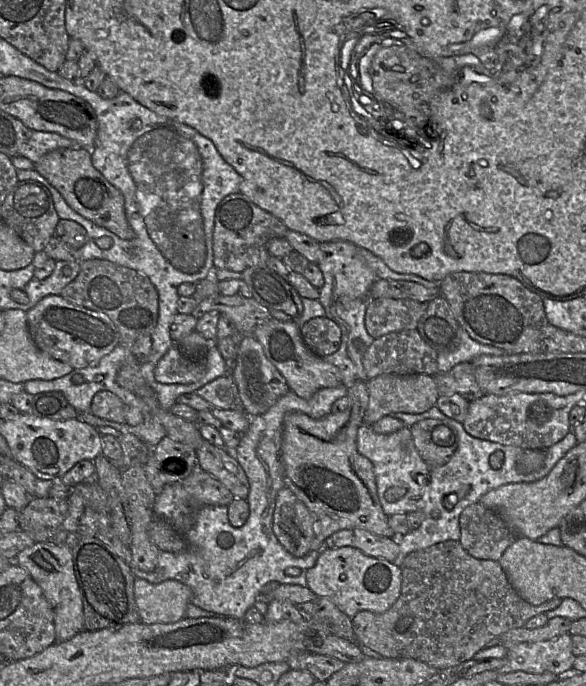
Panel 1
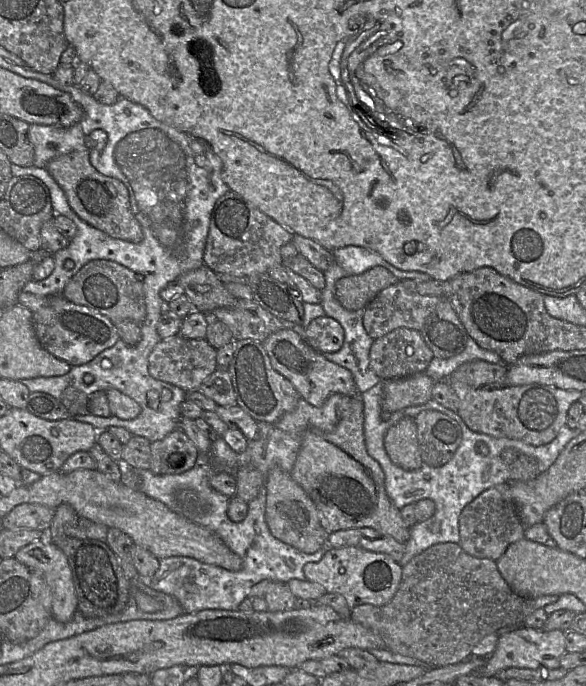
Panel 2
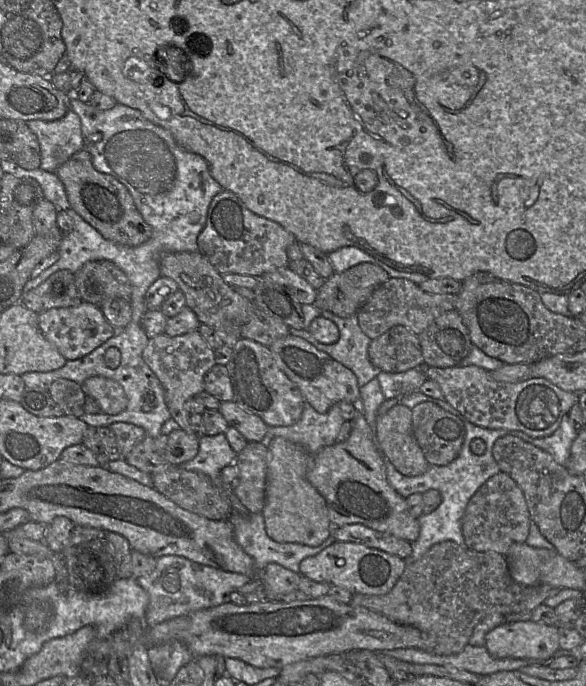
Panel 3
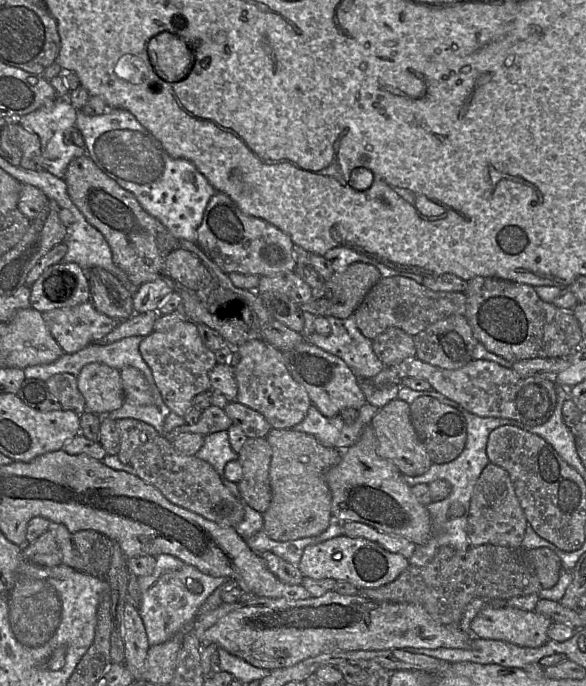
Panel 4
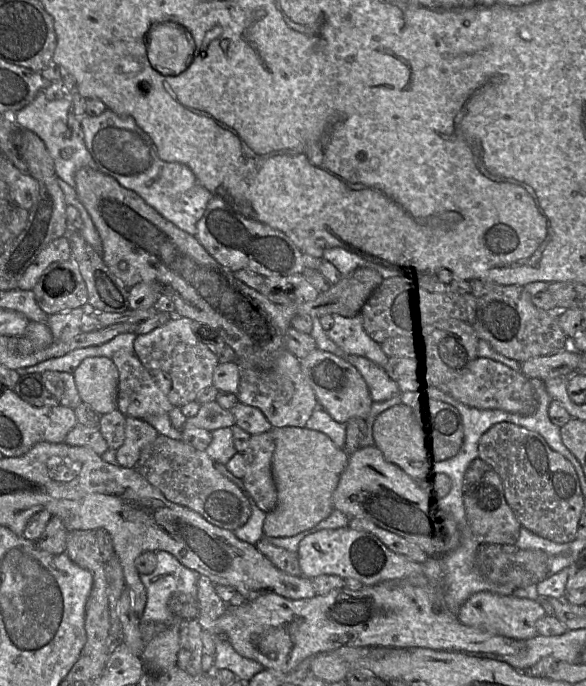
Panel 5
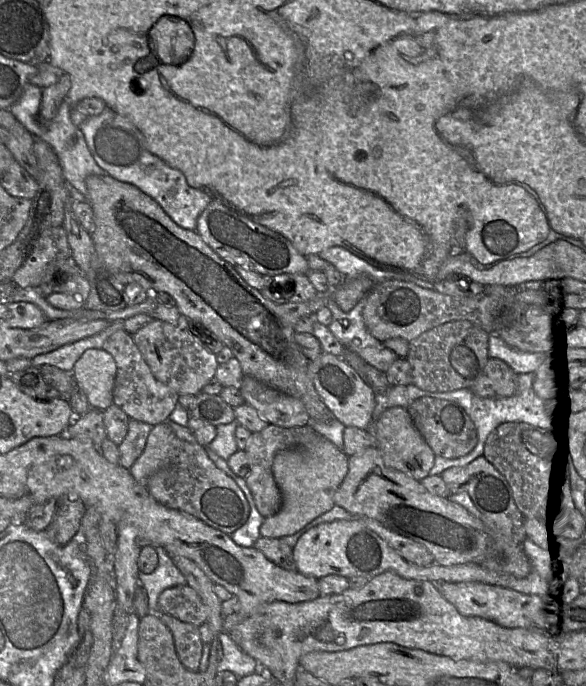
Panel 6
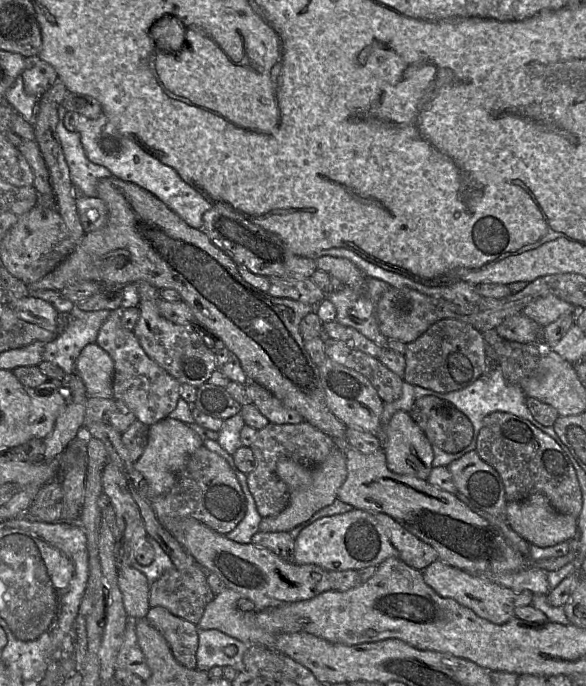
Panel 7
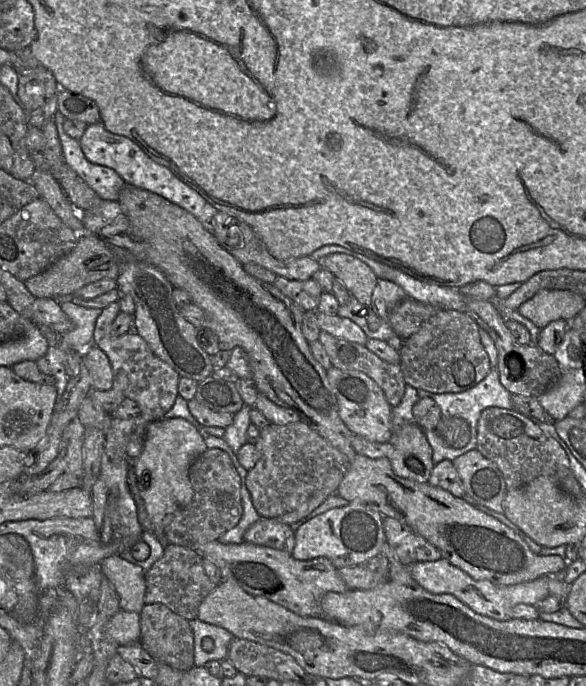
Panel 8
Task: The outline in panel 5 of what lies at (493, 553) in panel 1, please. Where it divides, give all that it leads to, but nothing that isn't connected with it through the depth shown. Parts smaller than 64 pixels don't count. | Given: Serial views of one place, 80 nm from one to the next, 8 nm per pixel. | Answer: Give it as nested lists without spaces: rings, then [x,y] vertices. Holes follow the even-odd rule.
[[[480,456],[470,463],[465,472],[464,503],[467,520],[478,543],[510,545],[517,543],[522,525],[506,500],[500,474]]]

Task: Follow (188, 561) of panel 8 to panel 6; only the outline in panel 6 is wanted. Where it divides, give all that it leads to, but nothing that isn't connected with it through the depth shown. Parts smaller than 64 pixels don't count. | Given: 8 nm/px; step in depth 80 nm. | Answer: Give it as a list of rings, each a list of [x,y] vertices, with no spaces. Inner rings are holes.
[[[188,584],[165,589],[159,595],[158,610],[197,627],[208,618],[207,607]]]

